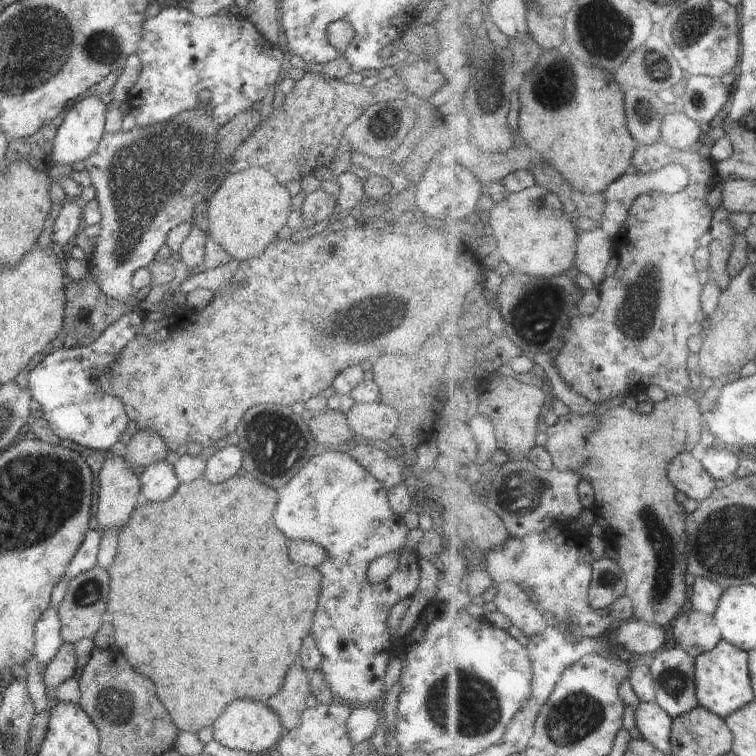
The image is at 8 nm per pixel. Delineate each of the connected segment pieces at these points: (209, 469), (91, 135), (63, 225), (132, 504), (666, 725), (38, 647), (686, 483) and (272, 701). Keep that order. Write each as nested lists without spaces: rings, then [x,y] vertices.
[[[228,445],[221,450],[209,452],[205,473],[202,477],[208,476],[212,484],[218,484],[222,480],[232,478],[242,467],[242,450],[238,446]]]
[[[89,94],[87,98],[77,100],[60,126],[53,143],[53,162],[78,168],[98,147],[105,134],[105,111],[107,106],[99,97]]]
[[[90,185],[84,187],[84,192],[78,198],[68,199],[67,203],[62,205],[52,232],[53,241],[58,251],[66,247],[68,242],[83,228],[83,223],[80,221],[83,207],[90,200],[95,199],[95,196],[96,190]]]
[[[121,456],[104,462],[100,476],[100,504],[97,520],[102,528],[120,528],[128,522],[134,508],[145,503],[138,472]]]
[[[657,702],[641,703],[638,707],[637,727],[643,738],[662,752],[673,753],[674,722],[675,718]]]
[[[48,607],[35,624],[35,651],[33,656],[46,666],[63,645],[61,622],[56,607]]]
[[[691,451],[679,455],[673,461],[670,480],[674,480],[680,490],[700,503],[710,499],[718,489],[716,478]]]
[[[298,662],[286,671],[281,689],[275,695],[264,699],[264,704],[278,713],[286,732],[300,724],[301,714],[307,707],[306,698],[310,694],[308,671]]]

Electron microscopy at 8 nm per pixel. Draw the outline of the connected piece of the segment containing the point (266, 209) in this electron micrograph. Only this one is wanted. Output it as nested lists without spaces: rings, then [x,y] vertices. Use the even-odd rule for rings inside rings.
[[[250,167],[230,173],[218,188],[211,190],[207,198],[210,201],[208,204],[210,224],[208,224],[207,235],[218,242],[218,245],[222,246],[222,249],[232,260],[238,260],[238,262],[262,256],[278,237],[278,233],[287,226],[288,218],[292,212],[292,197],[286,186],[279,184],[277,179],[262,167]]]

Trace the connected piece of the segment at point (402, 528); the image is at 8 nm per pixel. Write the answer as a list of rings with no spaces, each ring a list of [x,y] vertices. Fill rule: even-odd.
[[[321,450],[284,488],[278,490],[274,524],[288,538],[310,538],[327,552],[328,558],[315,568],[322,575],[322,580],[310,633],[322,653],[320,669],[335,700],[346,702],[352,707],[376,701],[385,694],[386,666],[395,654],[395,646],[390,642],[390,631],[386,625],[388,612],[394,604],[413,595],[420,583],[419,559],[406,548],[409,529],[403,516],[390,508],[387,488],[348,453]],[[389,552],[400,553],[398,567],[385,582],[371,584],[366,577],[370,562]]]

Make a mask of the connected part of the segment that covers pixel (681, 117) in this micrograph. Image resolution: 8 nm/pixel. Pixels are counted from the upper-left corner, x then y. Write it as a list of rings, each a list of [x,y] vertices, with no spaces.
[[[676,111],[665,115],[662,129],[662,143],[670,144],[672,148],[687,151],[692,146],[699,146],[700,135],[704,129],[692,120],[684,111]]]

